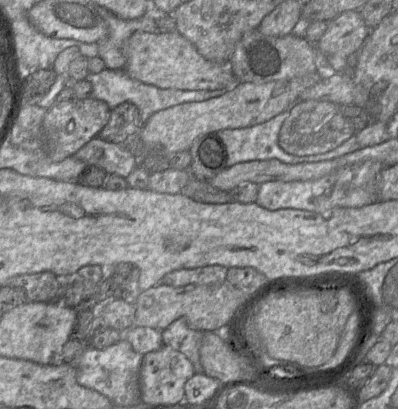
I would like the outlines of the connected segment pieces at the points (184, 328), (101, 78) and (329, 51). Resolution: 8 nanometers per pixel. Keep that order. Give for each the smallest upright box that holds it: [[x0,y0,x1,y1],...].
[[161,318,204,373],[86,68,227,125],[316,10,370,56]]

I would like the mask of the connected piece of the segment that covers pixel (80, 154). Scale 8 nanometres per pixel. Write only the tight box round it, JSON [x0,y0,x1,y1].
[74,136,138,179]

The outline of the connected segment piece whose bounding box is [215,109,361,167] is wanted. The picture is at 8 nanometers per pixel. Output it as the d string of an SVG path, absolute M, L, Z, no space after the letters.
M289 109L281 112L280 114L276 115L272 119L258 125L254 125L246 128L239 128L239 129L224 129L224 130L215 132L225 142L227 146L227 152L228 152L227 167L231 167L241 162L262 161L262 160L269 160L269 159L277 159L287 164L319 162L319 161L325 161L325 160L332 160L332 159L341 157L345 154L361 149L361 147L357 143L356 134L355 134L352 137L350 137L348 140L343 142L337 148L331 151L328 151L326 153L309 155L309 156L296 156L293 154L289 154L285 152L279 146L279 143L278 143L278 137L279 137L281 126L288 116L289 116Z

